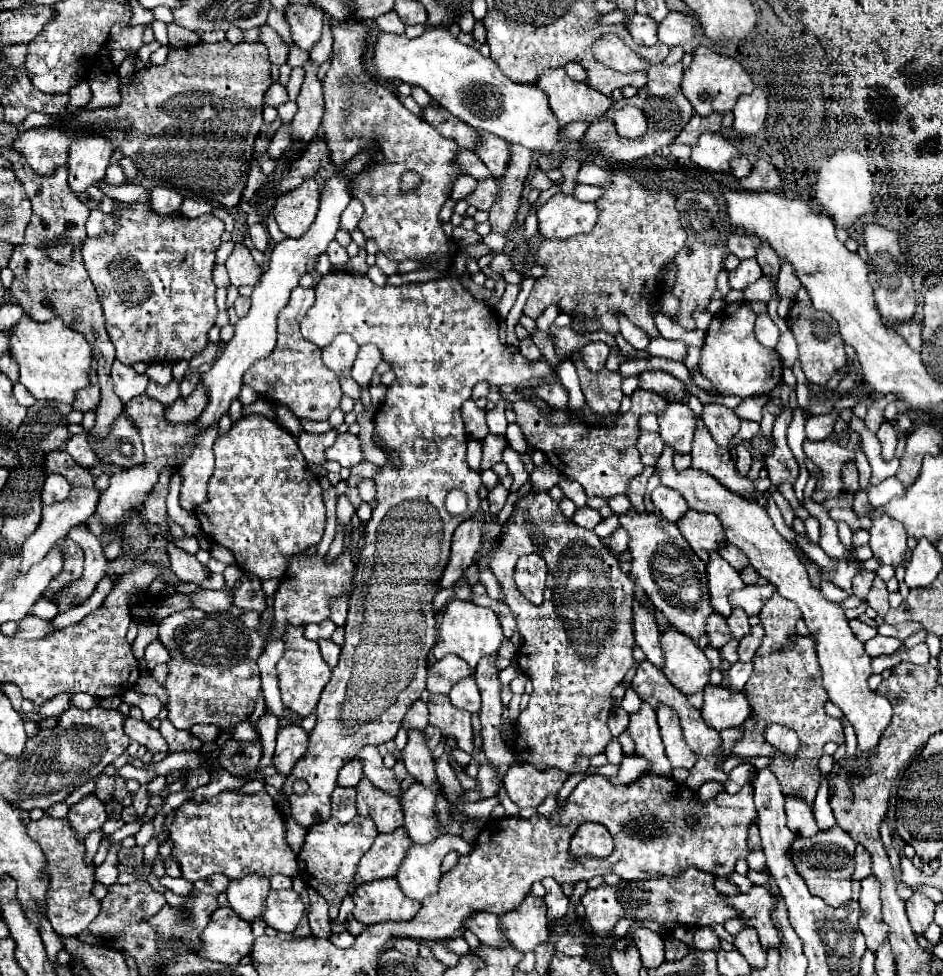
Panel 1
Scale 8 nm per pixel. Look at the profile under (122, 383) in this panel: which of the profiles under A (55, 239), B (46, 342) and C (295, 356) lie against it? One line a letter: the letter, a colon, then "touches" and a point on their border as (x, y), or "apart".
A: touches (113, 384)
B: apart
C: apart

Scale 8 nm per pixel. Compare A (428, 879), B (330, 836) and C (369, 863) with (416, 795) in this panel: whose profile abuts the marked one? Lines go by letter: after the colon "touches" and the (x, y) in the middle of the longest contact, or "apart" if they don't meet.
A: touches (437, 837)
B: apart
C: touches (408, 834)

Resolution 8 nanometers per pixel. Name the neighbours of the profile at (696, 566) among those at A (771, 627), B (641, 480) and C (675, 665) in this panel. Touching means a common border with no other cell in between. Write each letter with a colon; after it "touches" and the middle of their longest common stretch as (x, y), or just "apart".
A: apart
B: touches (638, 512)
C: touches (684, 633)

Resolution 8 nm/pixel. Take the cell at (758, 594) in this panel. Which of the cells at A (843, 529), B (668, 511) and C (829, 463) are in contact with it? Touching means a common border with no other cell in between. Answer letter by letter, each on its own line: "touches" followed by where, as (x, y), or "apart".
A: apart
B: apart
C: apart

